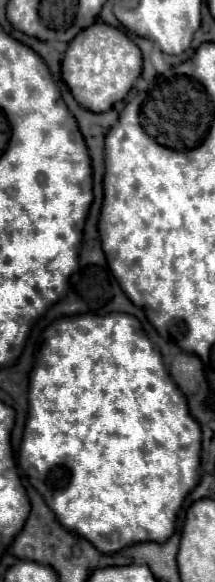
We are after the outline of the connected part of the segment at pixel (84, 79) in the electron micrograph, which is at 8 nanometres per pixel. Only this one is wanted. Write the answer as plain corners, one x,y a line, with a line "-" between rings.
99,21
83,29
69,43
61,63
61,75
81,107
103,113
129,93
135,79
141,75
141,63
139,47
117,27

